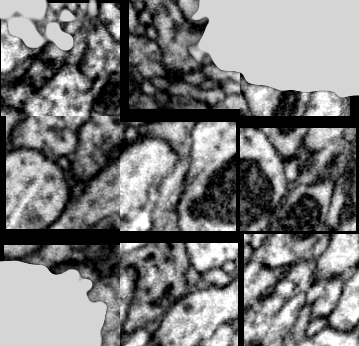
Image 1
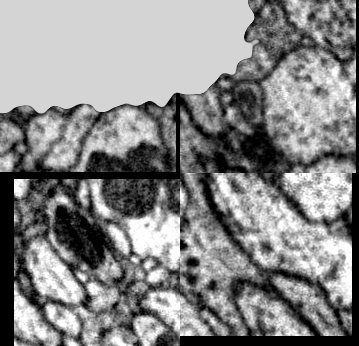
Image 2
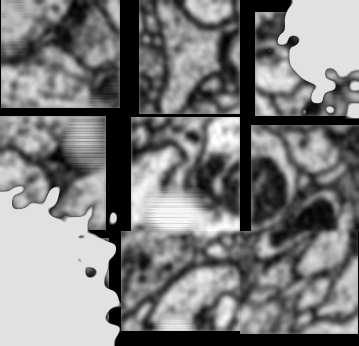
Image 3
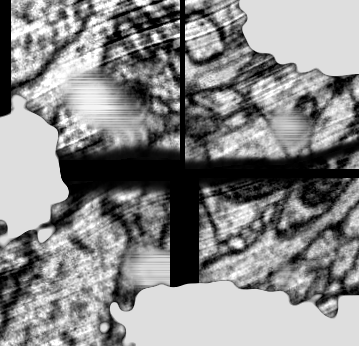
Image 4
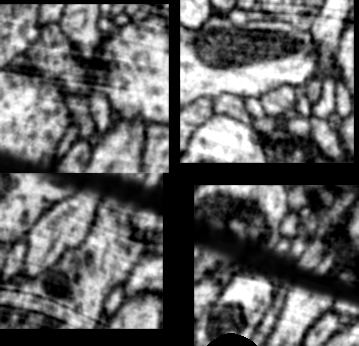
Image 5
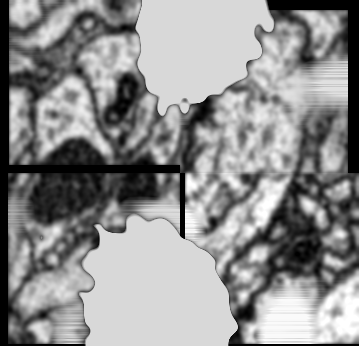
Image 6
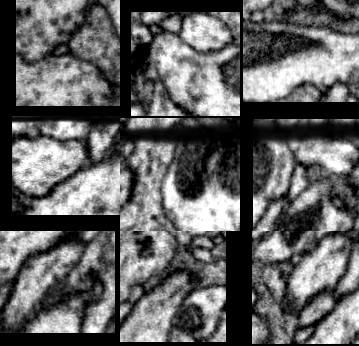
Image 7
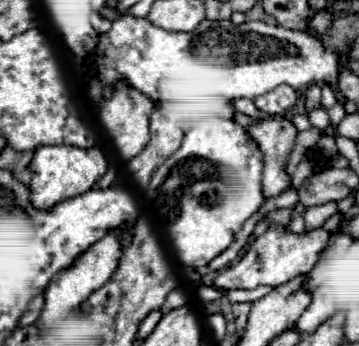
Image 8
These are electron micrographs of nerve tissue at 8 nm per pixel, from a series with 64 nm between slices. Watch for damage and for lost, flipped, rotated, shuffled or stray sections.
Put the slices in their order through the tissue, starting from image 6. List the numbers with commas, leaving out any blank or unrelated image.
6, 4, 1, 3, 2, 7, 8, 5

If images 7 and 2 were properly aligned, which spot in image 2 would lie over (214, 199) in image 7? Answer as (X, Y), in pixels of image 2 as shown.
(157, 214)

